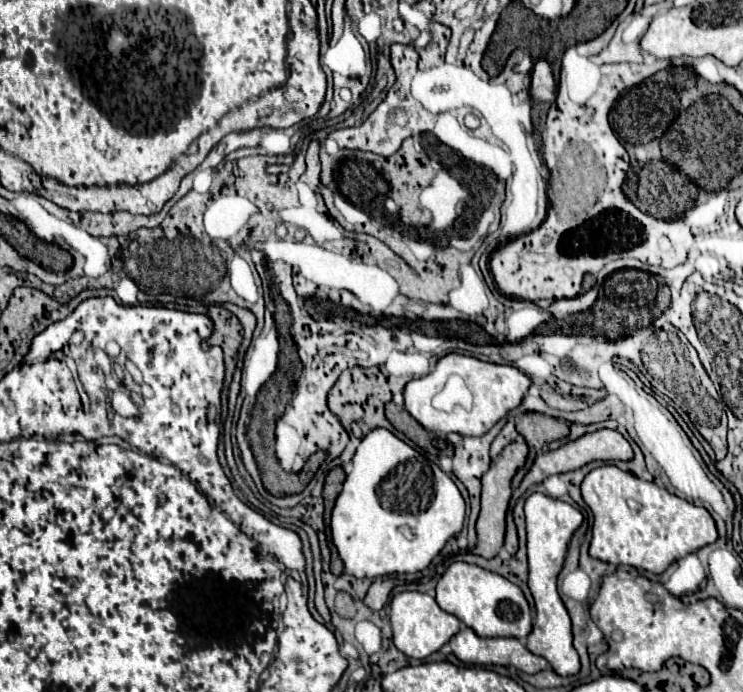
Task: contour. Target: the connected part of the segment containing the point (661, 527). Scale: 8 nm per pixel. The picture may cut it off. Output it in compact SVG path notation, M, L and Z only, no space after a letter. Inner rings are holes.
M601 465L589 471L581 483L581 495L595 517L589 555L605 563L663 573L673 561L715 543L719 537L715 521L705 507L689 505L665 487L621 471L617 465ZM627 499L635 501L637 509L625 505Z

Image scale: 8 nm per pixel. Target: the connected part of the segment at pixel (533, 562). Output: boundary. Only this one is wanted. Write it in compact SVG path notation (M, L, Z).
M533 493L525 501L527 521L527 557L529 557L529 589L535 599L533 629L527 635L527 649L545 657L559 675L573 675L579 671L579 657L573 649L571 619L557 593L557 575L567 555L567 543L575 529L581 525L583 515L573 505L553 499L543 493Z

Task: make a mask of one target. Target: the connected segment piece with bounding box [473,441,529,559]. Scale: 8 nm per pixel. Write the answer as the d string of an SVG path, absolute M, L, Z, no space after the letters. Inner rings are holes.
M513 441L509 443L499 459L491 465L491 469L483 475L483 493L481 493L481 513L477 519L477 547L473 549L473 553L491 559L499 553L499 549L503 547L503 535L505 535L505 513L507 513L507 505L511 499L511 479L515 475L515 471L525 463L527 459L527 443L525 441Z

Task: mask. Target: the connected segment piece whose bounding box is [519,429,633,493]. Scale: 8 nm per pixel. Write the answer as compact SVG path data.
M597 429L597 431L593 431L593 433L585 433L583 437L561 445L561 447L555 449L555 451L539 453L539 455L535 457L533 467L531 467L529 473L523 477L519 489L521 489L521 493L523 493L527 487L531 487L533 483L541 483L541 481L547 479L549 475L559 475L559 473L565 473L565 471L573 471L573 469L579 469L579 467L585 465L585 463L591 463L591 461L607 461L607 459L611 459L611 461L615 461L615 459L625 459L625 461L627 461L627 459L631 459L631 457L633 457L633 451L631 451L627 439L625 439L621 433L617 433L617 431L613 431L613 429Z

